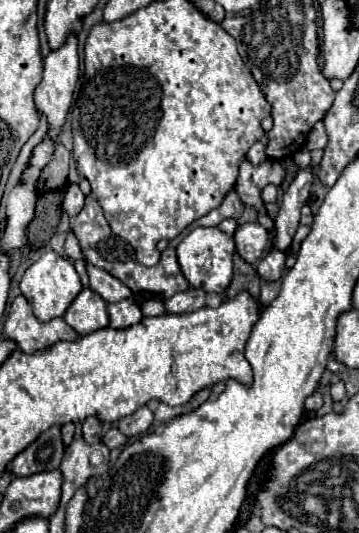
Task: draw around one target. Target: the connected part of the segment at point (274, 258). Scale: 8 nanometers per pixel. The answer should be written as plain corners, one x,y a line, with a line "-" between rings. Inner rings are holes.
269,250
265,258
261,258
259,266
257,266
257,274
261,276
261,280
267,280
267,282
275,282
281,278
285,270
285,254
283,252
277,252
277,250

